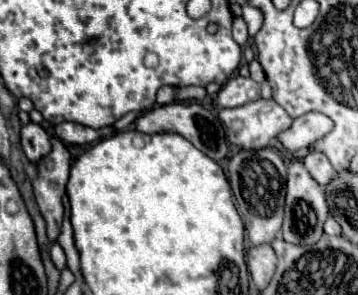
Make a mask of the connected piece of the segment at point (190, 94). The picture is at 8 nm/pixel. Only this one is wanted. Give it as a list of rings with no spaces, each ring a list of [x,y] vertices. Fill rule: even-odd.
[[[178,87],[174,101],[202,101],[206,97],[204,87]]]

